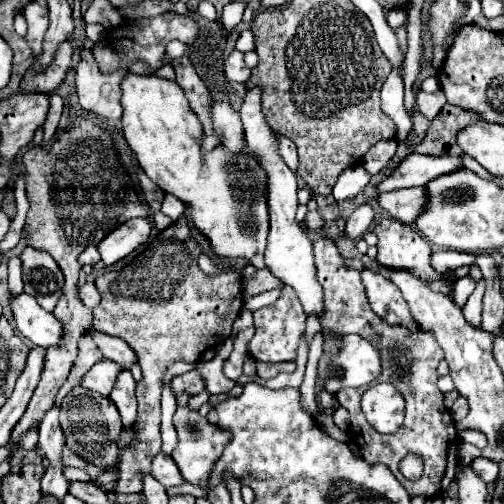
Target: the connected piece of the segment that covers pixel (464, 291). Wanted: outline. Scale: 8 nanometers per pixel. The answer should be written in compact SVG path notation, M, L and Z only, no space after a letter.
M469 276L459 278L459 280L453 284L453 302L455 302L459 308L463 308L473 290L475 290L475 282L473 282Z

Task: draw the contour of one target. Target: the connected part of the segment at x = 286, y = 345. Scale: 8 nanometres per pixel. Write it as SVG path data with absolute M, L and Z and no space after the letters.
M283 286L277 302L253 312L253 316L255 316L255 336L249 342L251 358L261 360L261 362L295 362L297 360L297 346L299 346L299 340L305 332L307 316L303 312L293 288Z

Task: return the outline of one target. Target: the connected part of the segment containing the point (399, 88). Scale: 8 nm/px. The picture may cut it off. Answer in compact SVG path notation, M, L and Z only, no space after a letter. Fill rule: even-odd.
M395 70L389 74L389 78L383 84L381 108L395 122L395 128L397 128L395 140L405 142L405 138L409 136L409 130L411 130L411 116L407 114L407 110L403 106L403 82Z

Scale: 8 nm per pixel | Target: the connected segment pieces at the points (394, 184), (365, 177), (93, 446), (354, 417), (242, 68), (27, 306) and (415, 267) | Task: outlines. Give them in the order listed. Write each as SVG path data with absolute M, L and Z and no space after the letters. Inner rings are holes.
M409 154L397 170L379 184L379 192L393 192L401 188L413 186L427 186L437 176L449 174L463 168L459 156L423 156L423 154Z
M355 166L355 168L347 168L341 178L337 180L335 184L335 190L333 190L333 198L335 200L347 200L347 198L353 198L357 196L367 184L369 184L369 172L361 166Z
M73 388L61 402L61 428L65 434L65 442L71 450L75 450L87 462L103 468L107 464L117 464L119 448L115 446L117 436L121 434L121 416L117 406L107 396L101 396L87 388Z
M315 238L315 264L317 264L317 278L321 286L325 288L325 316L321 320L321 326L325 332L341 332L341 334L359 334L365 340L369 340L381 354L383 360L383 374L377 382L391 382L399 392L403 394L407 402L405 410L405 422L395 434L381 434L373 430L369 424L361 422L361 410L357 410L357 404L361 402L363 388L345 388L337 392L339 404L349 412L351 422L349 430L351 436L359 440L359 448L363 454L363 460L367 464L385 464L395 478L403 484L403 488L415 496L415 494L429 494L439 496L443 494L449 484L453 482L457 474L457 430L451 418L451 412L443 406L443 392L437 388L437 364L443 360L443 352L433 338L431 332L413 332L405 326L389 326L385 324L377 314L373 314L365 288L361 284L361 276L357 270L351 270L345 266L337 246L333 240ZM361 422L361 424L359 424ZM417 452L423 462L425 470L419 480L419 488L415 482L409 482L399 472L399 462L405 454Z
M233 50L225 62L223 62L223 72L225 72L225 78L229 82L239 82L239 84L245 84L251 76L251 68L245 66L243 62L243 52L239 50Z
M21 294L11 298L11 310L19 332L35 346L51 348L61 344L63 324L51 312L45 312L37 300L33 300L33 296Z
M383 218L377 222L375 230L373 230L379 238L379 264L383 268L393 268L393 270L407 270L407 272L413 272L413 276L417 276L419 280L425 280L429 284L429 288L433 288L435 292L441 292L445 296L451 296L451 286L445 284L441 280L441 274L437 274L431 266L431 246L429 242L425 242L417 230L413 230L409 224L401 224L399 220L393 220L393 218Z

